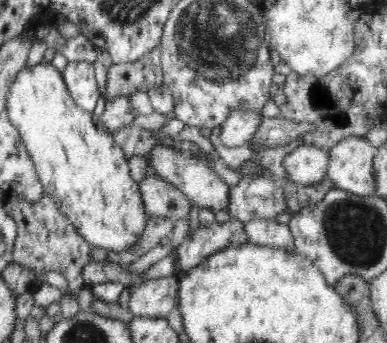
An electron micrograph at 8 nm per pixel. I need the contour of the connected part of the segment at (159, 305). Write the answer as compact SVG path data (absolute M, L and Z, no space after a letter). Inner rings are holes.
M176 274L133 286L127 309L135 317L167 319L178 306L178 279Z

